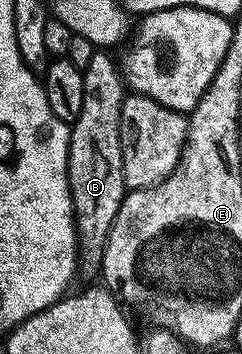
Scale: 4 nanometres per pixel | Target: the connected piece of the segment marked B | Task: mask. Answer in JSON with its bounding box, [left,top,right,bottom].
[70,52,129,282]

